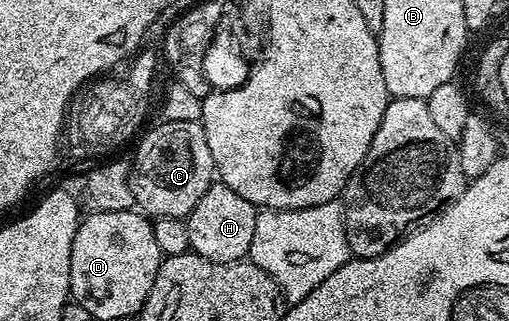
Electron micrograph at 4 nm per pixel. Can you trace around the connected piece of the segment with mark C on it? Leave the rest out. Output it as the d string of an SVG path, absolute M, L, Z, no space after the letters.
M163 120L162 125L155 129L150 129L142 137L142 142L138 145L138 150L132 156L130 167L130 182L132 183L132 195L134 204L147 217L181 217L185 218L200 203L200 195L208 191L208 187L216 180L214 171L214 160L212 151L208 151L208 138L204 135L204 127L201 121L192 123L172 123Z

